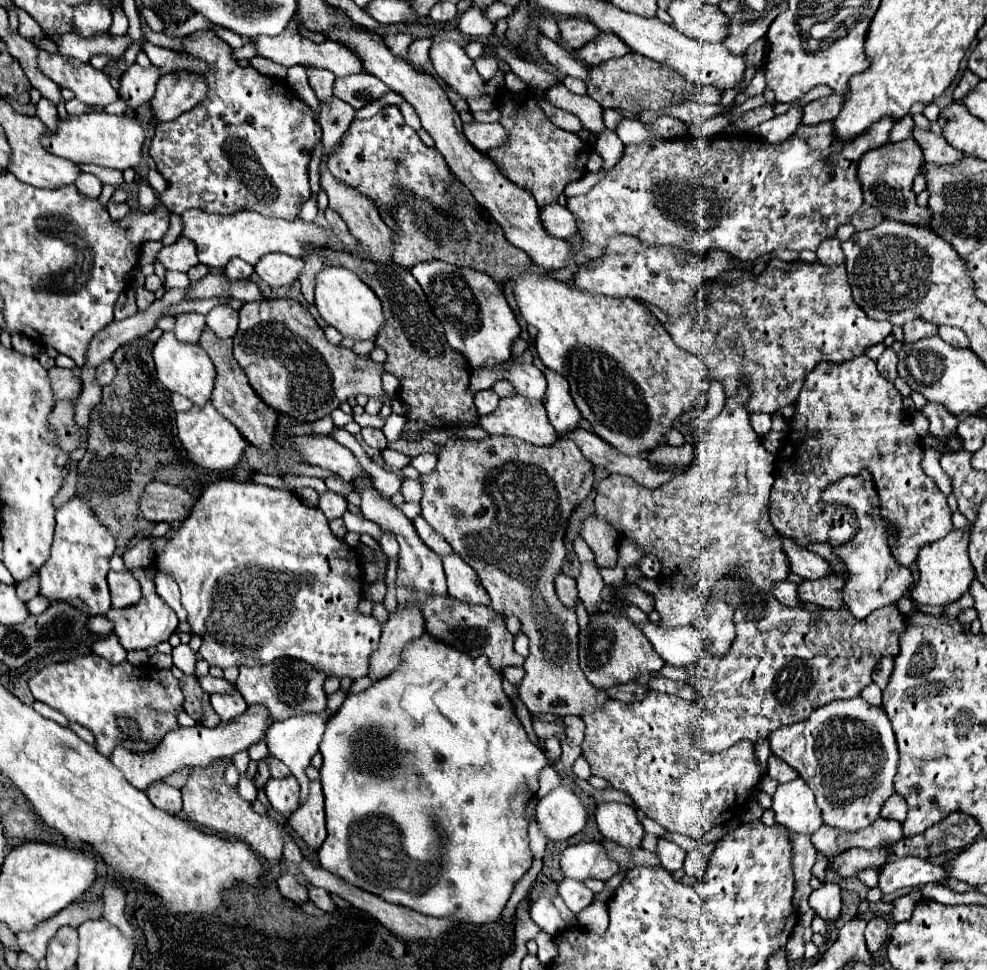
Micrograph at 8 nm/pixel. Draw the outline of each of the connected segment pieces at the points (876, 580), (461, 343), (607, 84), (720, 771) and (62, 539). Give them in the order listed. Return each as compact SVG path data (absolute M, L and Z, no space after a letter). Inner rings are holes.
M861 472L857 476L845 476L843 480L829 484L821 496L825 502L843 504L845 508L853 510L857 524L859 524L857 534L849 542L833 548L833 554L845 566L843 602L853 612L853 616L865 618L873 610L893 604L901 596L905 596L909 586L913 584L913 574L909 568L897 564L897 560L893 558L893 548L889 544L889 538L895 536L895 532L893 532L893 528L889 528L889 524L885 524L885 520L881 516L877 488L875 488L869 472Z
M443 260L421 262L411 268L411 274L421 284L437 320L441 320L449 346L457 348L473 368L511 358L511 342L519 336L519 324L499 282L473 268L453 266Z
M629 52L623 58L613 58L607 60L605 64L589 68L589 78L585 84L587 96L597 100L603 108L635 114L639 114L641 110L663 110L669 104L685 102L685 92L687 100L693 100L695 96L695 84L687 82L681 74L677 74L669 66L649 60L637 52Z
M649 690L641 702L623 704L619 700L607 700L597 712L583 716L587 728L585 740L581 742L583 756L587 758L595 776L611 782L615 790L627 792L635 800L637 808L645 812L647 818L653 818L669 832L679 832L693 840L703 838L703 834L709 832L713 826L737 820L743 812L745 800L751 798L753 788L759 784L763 776L759 760L755 756L755 746L749 744L749 740L741 740L719 754L701 752L701 748L695 746L695 742L691 742L689 738L689 732L695 728L697 720L697 702Z
M73 496L55 514L55 538L49 560L39 570L41 596L51 600L67 600L85 614L97 616L111 608L107 586L109 556L115 552L115 536L97 520L87 498Z

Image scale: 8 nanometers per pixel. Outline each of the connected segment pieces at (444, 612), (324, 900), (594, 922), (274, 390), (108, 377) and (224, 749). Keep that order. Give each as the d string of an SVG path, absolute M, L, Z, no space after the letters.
M433 594L433 596L427 596L427 600L421 606L421 612L425 618L425 632L429 636L433 636L435 640L445 642L445 644L465 652L471 658L487 656L491 668L495 668L499 672L505 666L523 666L525 658L513 650L515 636L507 630L505 618L499 612L495 612L491 606L467 604L467 602L451 598L449 594L445 594L445 596Z
M309 886L309 900L311 900L317 908L321 908L323 912L333 912L333 910L335 910L335 904L333 904L331 896L329 896L325 890L317 888L317 886Z
M593 902L591 906L587 906L585 910L581 910L577 914L579 926L595 932L595 934L603 934L609 926L609 912L607 912L607 902Z
M263 300L243 304L239 310L239 330L233 336L233 356L245 370L249 384L265 404L301 422L313 422L351 396L381 396L381 374L385 364L377 364L369 354L355 354L351 348L335 346L307 308L295 300Z
M107 360L105 364L99 364L99 366L97 366L97 382L99 382L101 386L109 384L109 382L115 378L115 370L117 370L117 366L113 364L113 360Z
M253 706L247 708L241 716L233 718L231 722L219 724L215 728L207 728L207 726L193 726L193 728L183 728L179 726L177 730L167 732L167 736L161 740L161 744L157 744L153 750L149 752L131 752L123 746L117 746L113 750L113 754L109 756L109 760L123 772L125 780L135 786L137 790L147 790L149 784L167 778L169 774L187 768L187 766L209 766L215 760L221 758L233 758L237 752L247 750L251 744L259 742L265 732L269 728L269 714L265 708L261 706Z

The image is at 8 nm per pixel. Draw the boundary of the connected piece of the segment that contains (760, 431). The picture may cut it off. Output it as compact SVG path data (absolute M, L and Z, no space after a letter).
M753 414L751 424L753 424L753 430L757 432L757 436L765 438L771 430L771 416L769 414Z

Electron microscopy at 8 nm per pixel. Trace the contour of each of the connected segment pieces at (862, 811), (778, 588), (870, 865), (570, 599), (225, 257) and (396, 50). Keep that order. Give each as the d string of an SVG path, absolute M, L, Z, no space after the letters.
M861 696L849 700L835 700L811 712L809 718L791 724L789 728L777 728L773 736L769 736L771 752L785 760L791 768L799 772L799 776L809 784L817 798L817 806L823 812L823 822L835 826L845 832L855 832L877 820L883 802L895 792L893 776L897 770L897 744L895 734L891 730L891 722L883 708L875 708L867 704Z
M781 580L781 582L775 582L773 584L773 596L785 604L785 606L797 606L799 604L799 596L797 596L797 588L793 582L787 582L787 580Z
M893 846L889 848L849 848L833 858L829 858L829 868L841 878L853 878L863 870L879 870L889 856L893 854Z
M559 572L559 576L555 578L555 592L559 596L559 600L567 606L573 608L575 602L579 600L577 596L577 584L573 578L569 578L565 572Z
M187 210L183 218L183 236L191 238L199 250L199 262L207 266L223 268L233 256L243 258L249 264L255 264L267 252L283 252L295 258L303 258L315 248L325 248L329 244L329 232L303 218L281 220L267 218L257 212L233 212L233 214L207 214L203 210Z
M397 34L397 35L387 35L384 36L384 42L385 44L387 44L387 47L397 56L401 56L401 58L403 58L404 60L406 60L408 62L408 64L410 66L412 66L413 68L415 68L415 70L417 70L418 72L423 72L422 68L419 68L413 64L411 64L408 60L407 60L407 52L408 52L408 48L409 48L409 44L412 43L412 41L414 41L417 37L408 35L408 34Z

